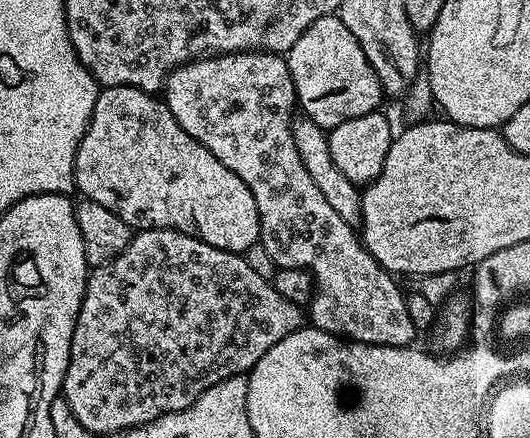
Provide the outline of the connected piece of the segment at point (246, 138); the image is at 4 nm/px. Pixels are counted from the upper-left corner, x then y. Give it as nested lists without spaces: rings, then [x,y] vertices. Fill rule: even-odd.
[[[258,51],[220,53],[188,61],[186,65],[178,65],[176,69],[167,75],[165,100],[169,111],[173,111],[173,119],[177,119],[177,123],[181,123],[181,127],[186,133],[193,135],[193,139],[197,139],[197,143],[201,143],[206,149],[213,151],[213,155],[217,155],[217,159],[221,159],[221,163],[225,163],[225,167],[229,167],[229,171],[233,171],[233,175],[237,175],[237,179],[241,179],[241,183],[245,183],[245,187],[249,187],[249,191],[253,191],[253,200],[257,203],[257,211],[259,212],[259,245],[261,249],[267,252],[268,259],[273,263],[272,266],[280,269],[305,269],[311,274],[313,288],[309,302],[309,321],[314,328],[326,333],[332,333],[332,335],[340,339],[365,342],[367,345],[401,346],[406,348],[414,342],[412,340],[417,337],[417,331],[413,327],[413,319],[409,319],[409,307],[407,306],[404,290],[399,290],[398,283],[400,284],[400,282],[376,263],[373,255],[369,255],[369,251],[364,249],[363,242],[356,230],[347,222],[343,222],[341,217],[333,211],[333,208],[329,207],[328,200],[321,195],[320,188],[313,183],[312,176],[309,175],[305,169],[305,164],[301,161],[301,155],[298,154],[297,146],[294,143],[294,131],[292,129],[293,118],[297,113],[295,84],[289,75],[289,67],[286,60],[280,54],[261,53]]]

